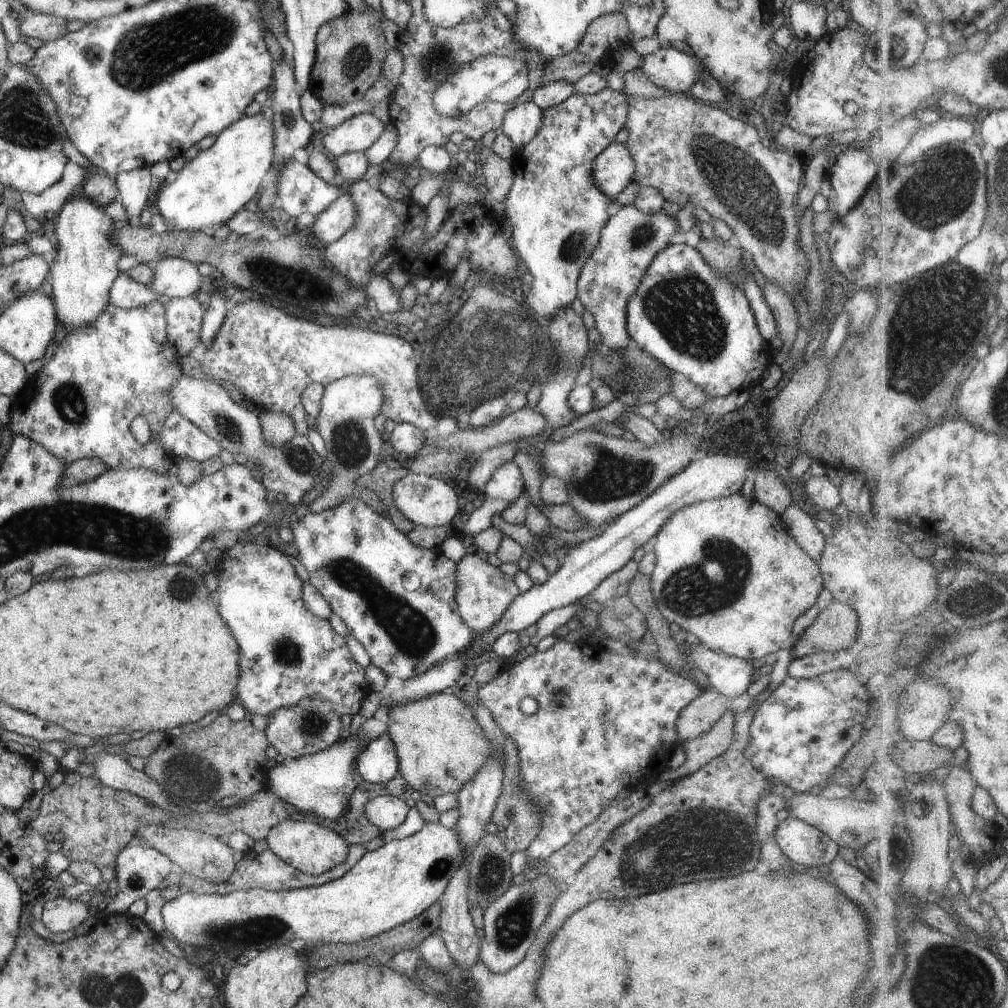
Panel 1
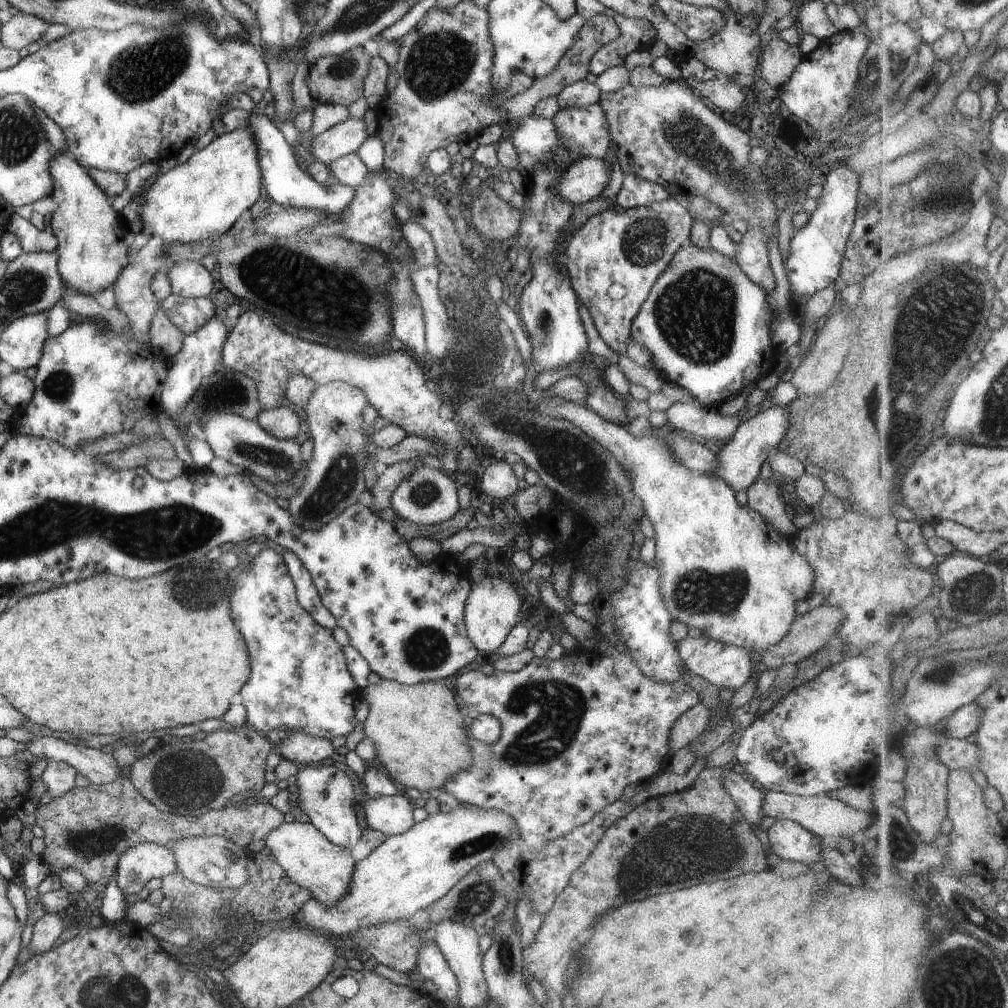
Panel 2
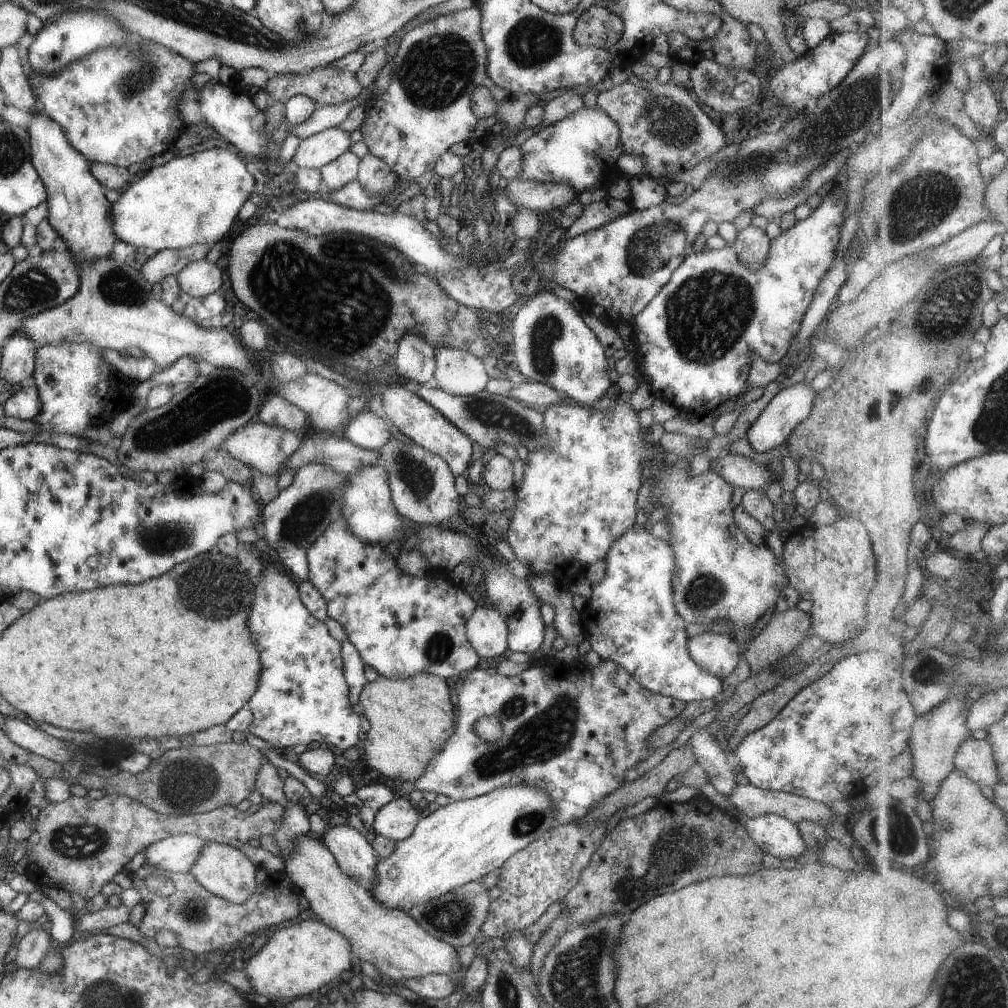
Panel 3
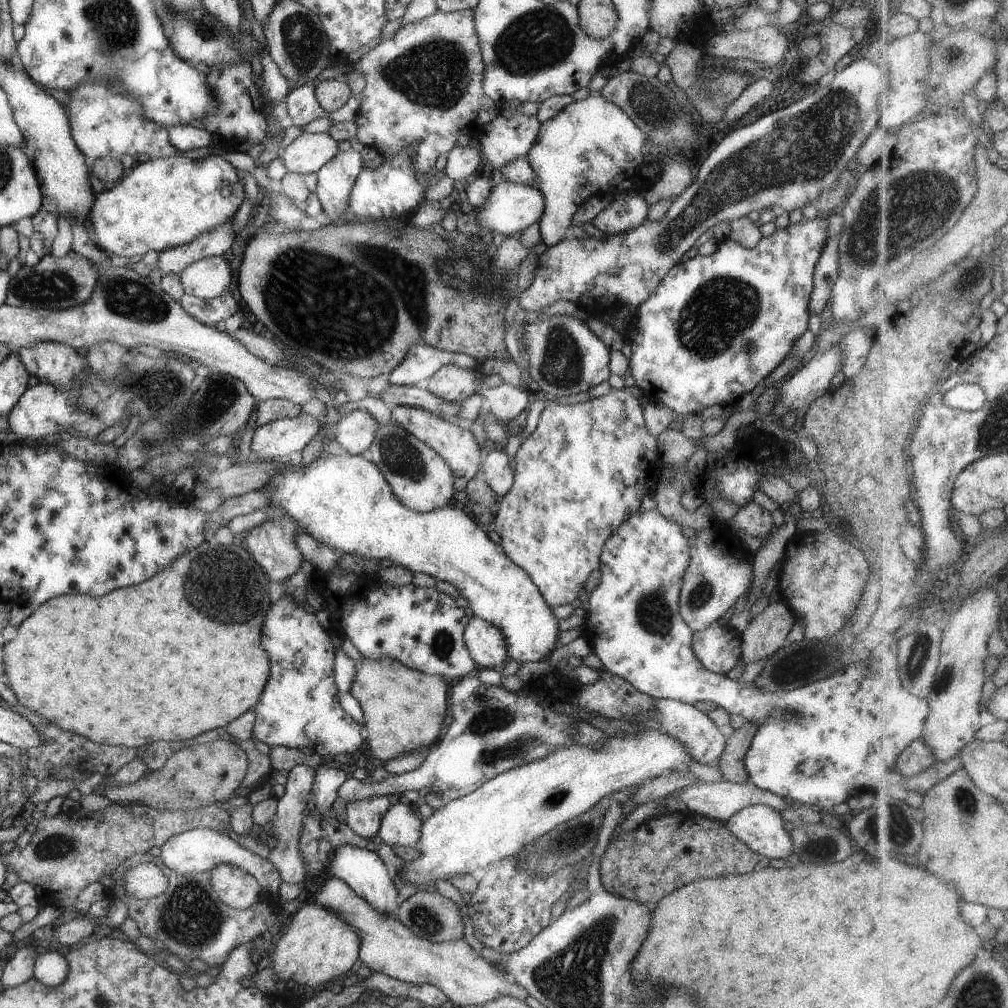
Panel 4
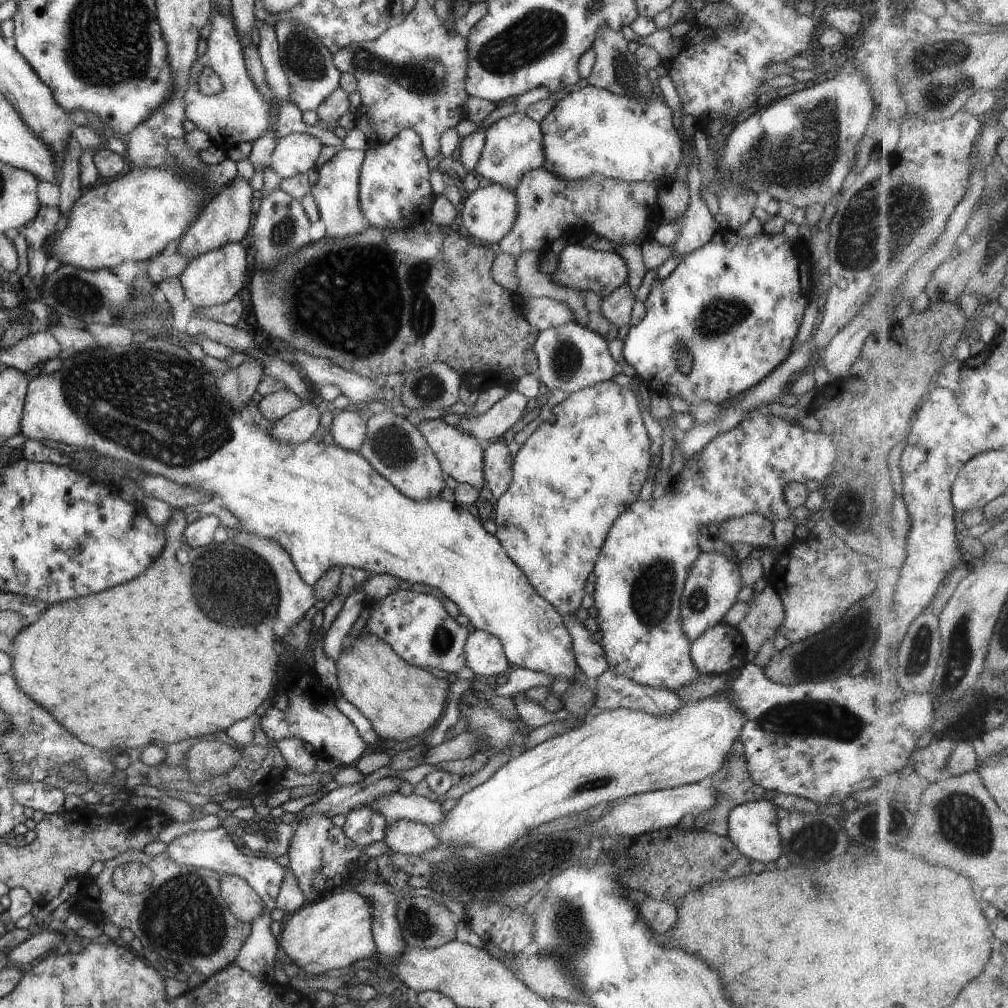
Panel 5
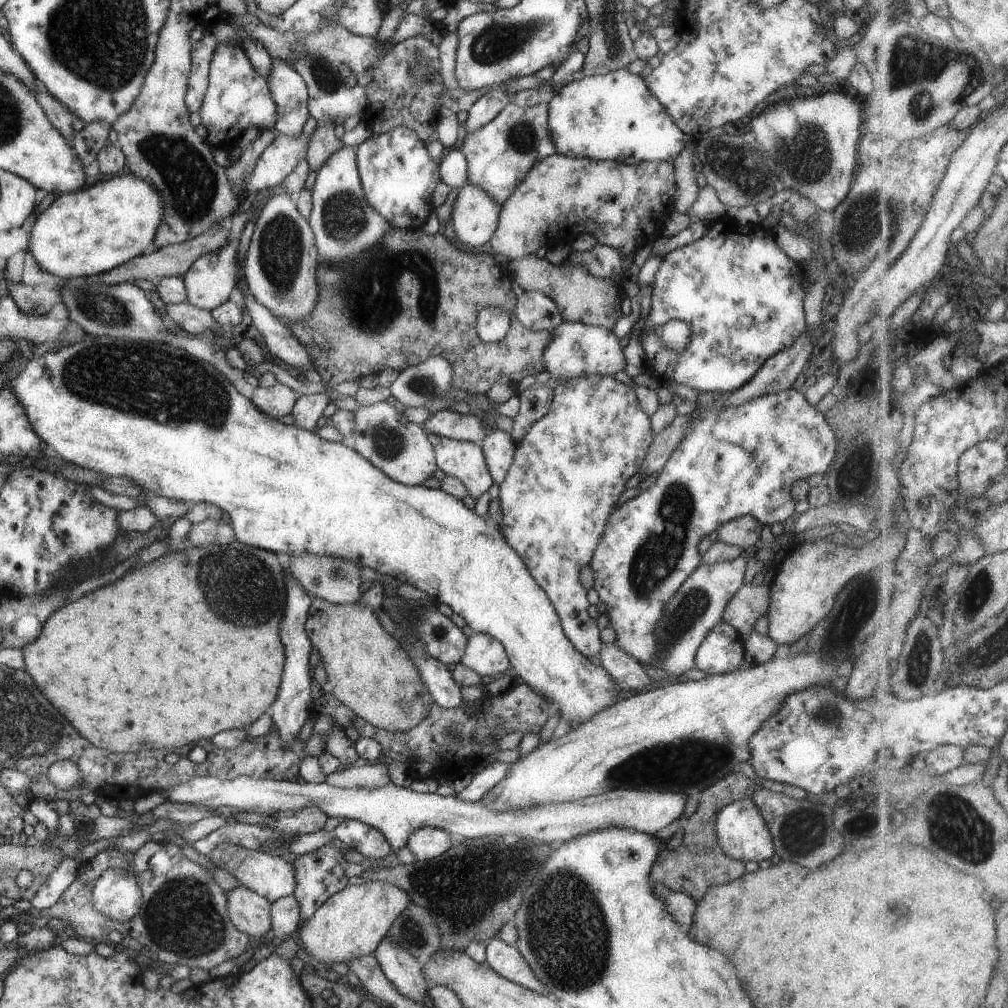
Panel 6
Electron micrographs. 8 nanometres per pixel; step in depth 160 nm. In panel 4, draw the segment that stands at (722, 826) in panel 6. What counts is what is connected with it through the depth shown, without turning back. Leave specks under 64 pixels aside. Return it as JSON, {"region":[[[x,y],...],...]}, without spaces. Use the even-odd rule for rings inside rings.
{"region":[[[751,805],[735,814],[725,823],[729,832],[744,842],[749,850],[772,858],[787,858],[793,845],[789,826],[782,820],[778,811],[765,805]]]}

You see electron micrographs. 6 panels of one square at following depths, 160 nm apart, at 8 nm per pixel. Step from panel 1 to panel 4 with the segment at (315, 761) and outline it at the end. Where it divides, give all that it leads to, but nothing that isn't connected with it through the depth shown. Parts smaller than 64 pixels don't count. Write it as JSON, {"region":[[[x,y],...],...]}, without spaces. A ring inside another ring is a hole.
{"region":[[[345,843],[334,850],[330,860],[330,863],[326,866],[329,876],[346,882],[358,897],[366,900],[366,903],[378,913],[395,916],[397,906],[399,905],[399,896],[395,885],[393,885],[392,878],[389,878],[385,865],[383,865],[381,858],[375,853],[375,850],[369,851],[365,849],[365,846],[359,848]]]}

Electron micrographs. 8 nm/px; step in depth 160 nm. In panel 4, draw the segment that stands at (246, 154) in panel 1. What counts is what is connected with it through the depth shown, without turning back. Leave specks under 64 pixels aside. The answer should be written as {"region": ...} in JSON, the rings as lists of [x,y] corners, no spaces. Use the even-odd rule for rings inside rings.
{"region":[[[208,154],[199,159],[181,156],[157,157],[143,162],[122,177],[111,189],[96,193],[87,225],[93,228],[100,249],[106,254],[113,252],[116,258],[143,255],[147,250],[164,251],[196,239],[200,234],[222,225],[237,210],[244,198],[241,173],[226,158]]]}

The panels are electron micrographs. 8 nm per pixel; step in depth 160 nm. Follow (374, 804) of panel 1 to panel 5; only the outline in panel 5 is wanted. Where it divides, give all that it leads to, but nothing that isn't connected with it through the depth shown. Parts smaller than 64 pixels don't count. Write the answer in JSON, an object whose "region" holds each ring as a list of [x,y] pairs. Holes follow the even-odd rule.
{"region":[[[399,819],[387,825],[381,841],[389,847],[391,853],[417,856],[439,843],[429,826],[407,819]]]}

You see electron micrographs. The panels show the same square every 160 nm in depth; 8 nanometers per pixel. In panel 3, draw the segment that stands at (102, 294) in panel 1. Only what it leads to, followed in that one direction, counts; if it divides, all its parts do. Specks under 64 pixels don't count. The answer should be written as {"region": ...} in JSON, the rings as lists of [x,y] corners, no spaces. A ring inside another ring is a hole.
{"region":[[[40,110],[39,112],[33,113],[30,119],[29,126],[25,128],[28,134],[28,140],[30,142],[30,161],[32,162],[32,165],[34,166],[34,169],[36,170],[36,173],[38,174],[38,177],[41,179],[41,182],[44,184],[45,190],[46,190],[46,201],[48,204],[48,213],[46,216],[47,222],[51,225],[51,228],[56,232],[57,236],[61,237],[62,240],[66,244],[66,250],[70,252],[73,264],[81,270],[84,265],[91,265],[96,259],[102,259],[105,257],[111,257],[111,254],[113,254],[113,246],[115,244],[119,243],[119,240],[117,237],[114,237],[113,231],[112,231],[112,224],[110,223],[110,214],[108,213],[108,210],[110,209],[111,201],[109,198],[107,198],[104,194],[106,192],[106,189],[104,186],[101,186],[95,178],[93,178],[93,175],[91,174],[91,171],[89,170],[89,162],[83,158],[82,154],[79,154],[70,144],[69,141],[65,138],[64,132],[62,131],[61,125],[57,122],[55,122],[53,119],[50,119],[45,114],[43,114],[43,111]]]}

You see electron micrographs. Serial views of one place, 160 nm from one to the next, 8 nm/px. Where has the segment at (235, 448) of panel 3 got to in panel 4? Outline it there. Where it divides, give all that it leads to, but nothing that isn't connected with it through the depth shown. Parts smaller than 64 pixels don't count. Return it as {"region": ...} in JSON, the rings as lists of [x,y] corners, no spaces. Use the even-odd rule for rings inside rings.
{"region":[[[301,412],[293,418],[285,417],[264,425],[256,425],[251,436],[251,455],[259,460],[287,459],[288,454],[299,452],[313,438],[321,428],[320,422],[321,419]]]}

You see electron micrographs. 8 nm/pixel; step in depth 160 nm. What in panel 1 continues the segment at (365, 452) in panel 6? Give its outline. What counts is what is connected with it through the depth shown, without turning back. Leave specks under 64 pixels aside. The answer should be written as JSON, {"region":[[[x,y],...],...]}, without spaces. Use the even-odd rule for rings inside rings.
{"region":[[[408,472],[392,486],[391,498],[395,508],[415,526],[448,527],[457,512],[455,492],[437,476]]]}

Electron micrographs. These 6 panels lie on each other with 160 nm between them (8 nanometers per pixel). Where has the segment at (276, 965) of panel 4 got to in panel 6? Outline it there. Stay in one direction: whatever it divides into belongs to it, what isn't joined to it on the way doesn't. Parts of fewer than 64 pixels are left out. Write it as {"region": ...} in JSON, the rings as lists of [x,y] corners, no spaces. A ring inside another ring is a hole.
{"region":[[[367,881],[360,885],[345,885],[340,891],[327,897],[295,932],[304,958],[313,956],[323,964],[349,962],[358,956],[371,955],[379,941],[388,932],[395,918],[407,904],[407,894],[395,885],[385,881]]]}

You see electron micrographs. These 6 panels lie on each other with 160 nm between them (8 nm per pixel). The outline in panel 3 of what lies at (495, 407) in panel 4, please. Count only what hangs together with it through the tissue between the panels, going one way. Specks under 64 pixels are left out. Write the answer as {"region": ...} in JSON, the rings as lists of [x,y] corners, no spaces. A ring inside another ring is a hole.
{"region":[[[535,381],[513,384],[513,388],[509,390],[507,397],[540,410],[545,409],[549,405],[565,401],[563,394],[559,393],[557,389]]]}

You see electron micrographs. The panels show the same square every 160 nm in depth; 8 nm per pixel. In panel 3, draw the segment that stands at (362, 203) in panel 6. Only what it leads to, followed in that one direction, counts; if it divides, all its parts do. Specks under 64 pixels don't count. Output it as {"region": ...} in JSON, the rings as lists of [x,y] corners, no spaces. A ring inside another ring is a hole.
{"region":[[[347,150],[320,168],[322,181],[331,191],[341,188],[345,183],[355,180],[359,161],[360,158]]]}

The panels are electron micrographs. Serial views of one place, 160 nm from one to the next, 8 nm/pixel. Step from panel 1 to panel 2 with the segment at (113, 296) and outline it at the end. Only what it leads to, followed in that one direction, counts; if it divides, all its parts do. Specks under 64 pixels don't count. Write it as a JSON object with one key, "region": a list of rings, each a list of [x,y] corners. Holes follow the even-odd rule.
{"region":[[[163,255],[157,256],[150,261],[141,261],[134,264],[127,263],[119,273],[117,280],[112,284],[115,306],[127,317],[133,338],[140,343],[145,343],[146,346],[149,344],[149,321],[154,312],[160,308],[159,301],[150,290],[150,276],[153,276],[155,271],[159,269],[167,270],[169,265],[166,256]]]}

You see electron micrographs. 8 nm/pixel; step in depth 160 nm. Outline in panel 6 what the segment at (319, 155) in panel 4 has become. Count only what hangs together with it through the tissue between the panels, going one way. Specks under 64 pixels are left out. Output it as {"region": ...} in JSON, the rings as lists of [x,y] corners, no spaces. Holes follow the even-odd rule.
{"region":[[[302,134],[275,135],[265,150],[261,151],[254,169],[245,179],[244,195],[249,197],[261,189],[279,185],[306,155],[308,139]]]}

